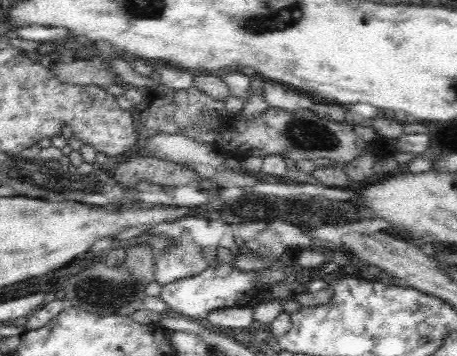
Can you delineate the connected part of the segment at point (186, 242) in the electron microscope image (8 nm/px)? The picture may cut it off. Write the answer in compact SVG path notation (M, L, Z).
M184 231L175 238L172 248L159 253L155 261L155 282L163 287L205 271L209 266L202 257L201 249Z

